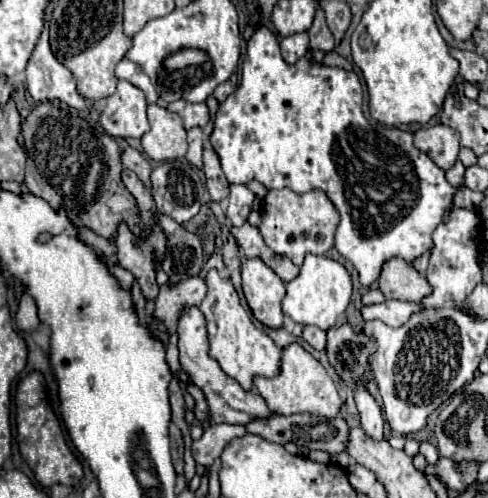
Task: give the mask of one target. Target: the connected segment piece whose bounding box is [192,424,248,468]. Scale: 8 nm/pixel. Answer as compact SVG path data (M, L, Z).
M210 424L204 430L204 436L196 442L192 442L192 456L196 464L212 466L212 462L222 454L222 450L228 446L230 440L242 438L248 430L244 426L232 426L232 424Z

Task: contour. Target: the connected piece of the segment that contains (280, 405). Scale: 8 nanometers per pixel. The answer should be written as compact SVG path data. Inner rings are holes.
M296 342L284 348L280 374L276 378L262 378L262 376L254 378L254 388L266 400L268 408L280 416L292 416L292 414L306 412L312 416L322 416L326 420L332 420L340 414L340 408L344 404L344 400L338 394L336 382L328 376L324 366Z

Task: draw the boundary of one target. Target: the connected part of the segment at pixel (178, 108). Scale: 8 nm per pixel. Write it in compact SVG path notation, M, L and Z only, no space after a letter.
M176 100L176 102L170 102L166 106L170 112L176 112L182 122L184 122L184 128L190 130L194 126L200 126L204 128L210 120L210 114L208 114L208 106L202 102L202 104L190 104L186 100Z

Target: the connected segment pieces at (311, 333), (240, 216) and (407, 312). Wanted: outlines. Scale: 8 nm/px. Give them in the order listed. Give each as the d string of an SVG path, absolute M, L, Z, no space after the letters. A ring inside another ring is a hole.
M304 326L302 338L314 348L314 350L324 350L326 348L326 332L314 326Z
M234 184L230 186L226 218L232 222L232 226L242 226L248 220L252 200L254 200L254 194L246 186L234 186Z
M386 300L384 304L374 304L374 306L364 306L362 308L362 318L364 320L382 320L384 324L392 328L404 326L412 314L420 312L422 306L410 304L410 302L400 302L400 300Z

